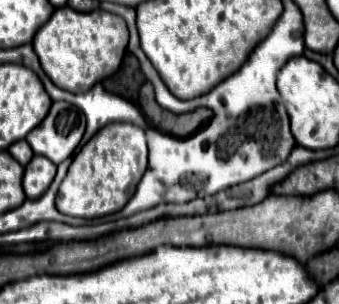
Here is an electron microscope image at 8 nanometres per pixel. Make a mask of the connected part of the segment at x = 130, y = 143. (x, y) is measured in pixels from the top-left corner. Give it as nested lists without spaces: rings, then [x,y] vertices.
[[[108,124],[98,130],[74,156],[64,182],[60,184],[56,208],[68,216],[100,218],[118,212],[134,196],[140,178],[146,172],[148,148],[146,134],[134,124]]]

